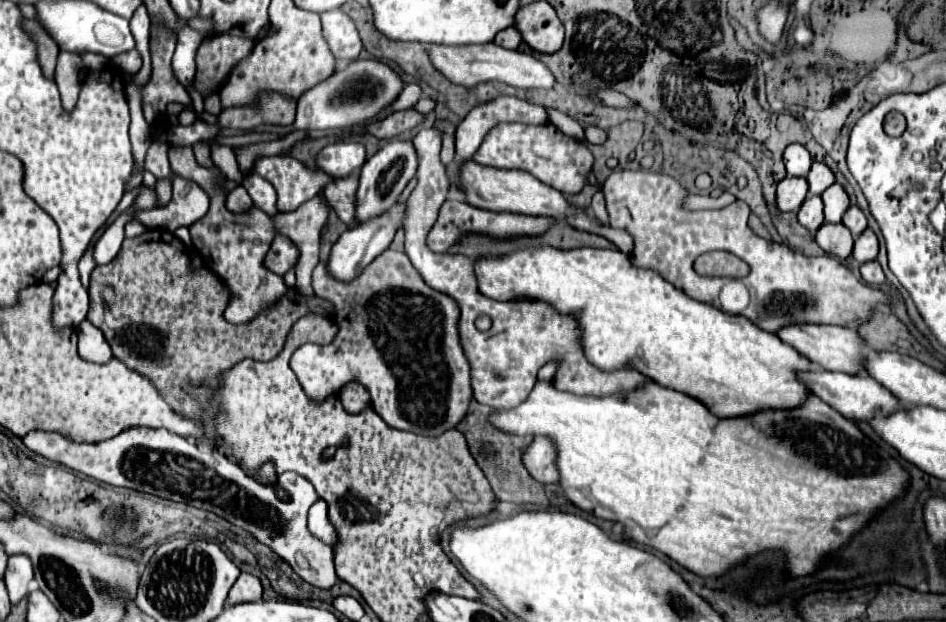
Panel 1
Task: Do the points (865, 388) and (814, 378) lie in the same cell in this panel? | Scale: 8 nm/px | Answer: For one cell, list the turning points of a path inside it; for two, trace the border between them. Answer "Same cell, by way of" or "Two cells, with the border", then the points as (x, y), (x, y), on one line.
Same cell, by way of (840, 383)

